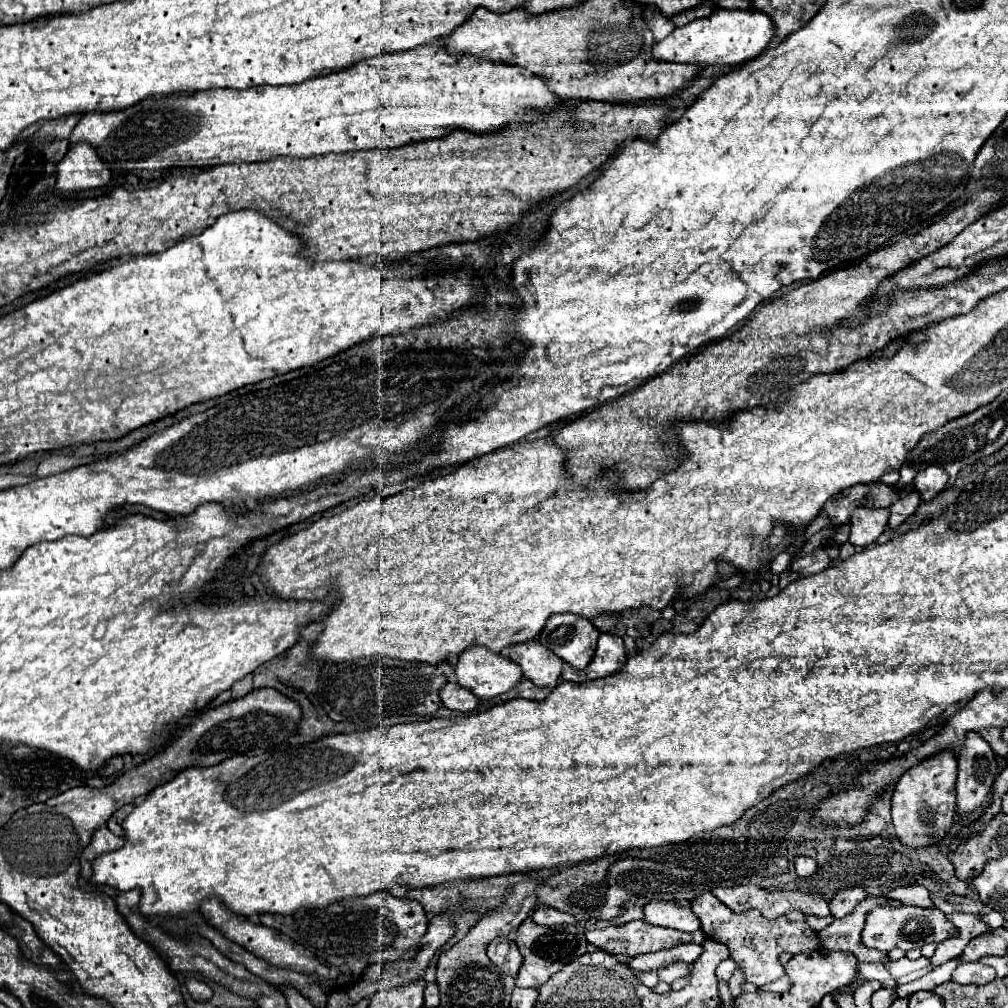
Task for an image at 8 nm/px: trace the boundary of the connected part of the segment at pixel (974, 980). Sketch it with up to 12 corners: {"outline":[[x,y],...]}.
{"outline":[[963,962],[951,976],[955,984],[989,984],[995,970]]}

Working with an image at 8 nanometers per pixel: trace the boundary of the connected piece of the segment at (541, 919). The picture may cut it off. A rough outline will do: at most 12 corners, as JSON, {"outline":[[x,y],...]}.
{"outline":[[539,906],[531,920],[541,926],[577,924],[571,914],[551,906]]}

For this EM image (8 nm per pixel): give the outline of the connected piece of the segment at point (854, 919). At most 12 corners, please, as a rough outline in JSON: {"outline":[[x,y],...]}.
{"outline":[[867,896],[849,918],[821,930],[825,950],[857,952],[865,916],[897,900]]}

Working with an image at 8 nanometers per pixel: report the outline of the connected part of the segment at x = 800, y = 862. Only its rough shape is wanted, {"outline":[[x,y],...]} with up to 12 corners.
{"outline":[[799,856],[795,862],[799,876],[811,876],[817,862],[809,856]]}

